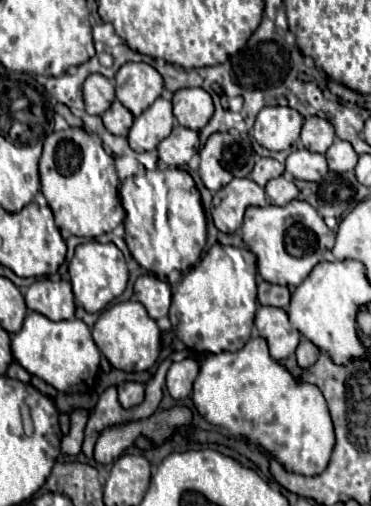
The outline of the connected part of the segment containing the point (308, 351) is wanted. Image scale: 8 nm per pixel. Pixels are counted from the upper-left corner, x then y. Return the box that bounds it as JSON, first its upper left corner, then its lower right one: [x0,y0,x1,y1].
[296,337,320,367]

